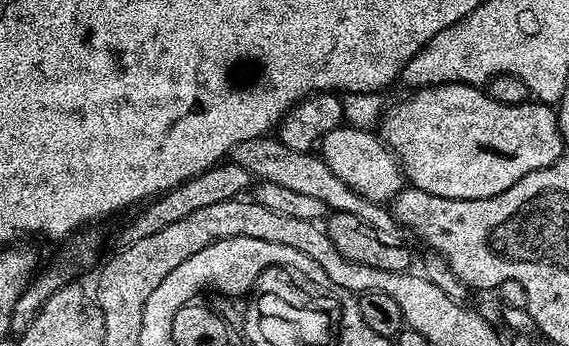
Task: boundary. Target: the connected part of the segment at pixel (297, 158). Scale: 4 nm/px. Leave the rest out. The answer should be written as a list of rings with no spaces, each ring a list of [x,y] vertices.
[[[265,136],[240,143],[234,151],[234,160],[242,168],[246,168],[246,172],[252,175],[253,179],[270,184],[282,184],[282,188],[290,188],[294,192],[322,200],[327,204],[329,211],[350,212],[350,216],[358,216],[358,220],[370,224],[370,228],[374,228],[378,236],[389,242],[398,244],[405,241],[406,231],[392,215],[391,209],[379,202],[366,200],[366,196],[358,196],[358,192],[354,192],[350,184],[343,183],[342,180],[338,180],[338,176],[334,176],[334,172],[330,172],[319,153],[294,152],[294,148],[286,148],[286,144],[282,144],[279,137]]]

